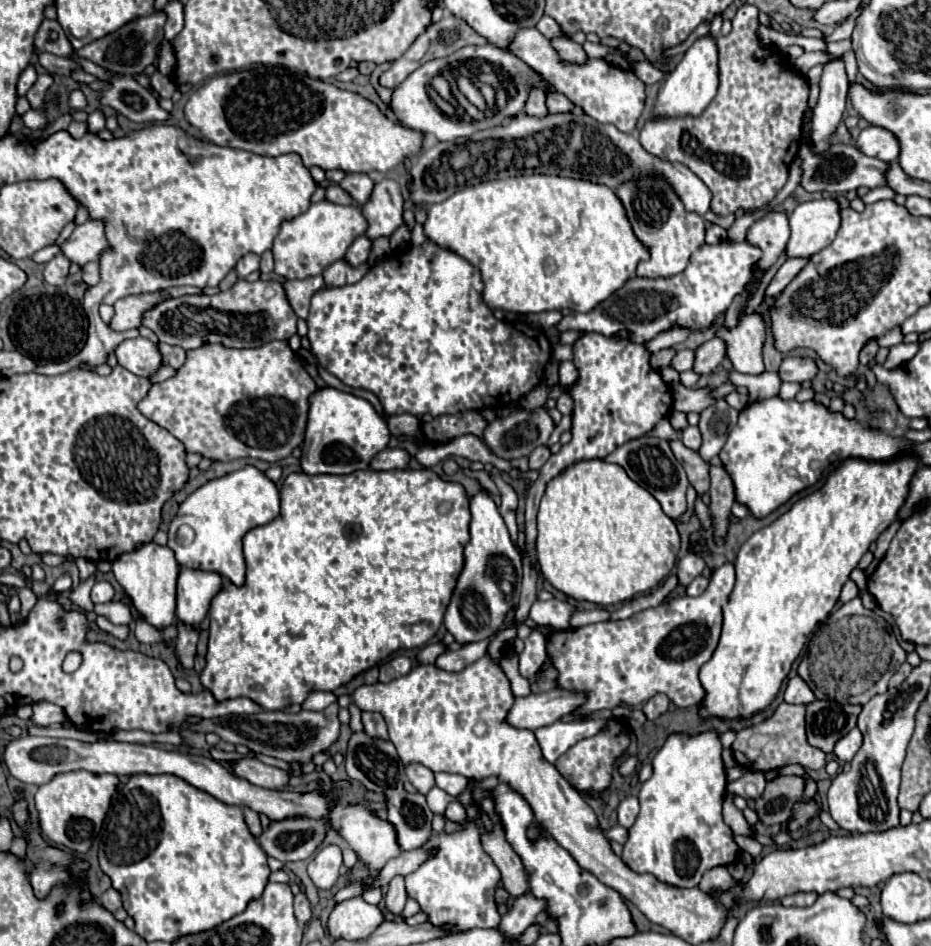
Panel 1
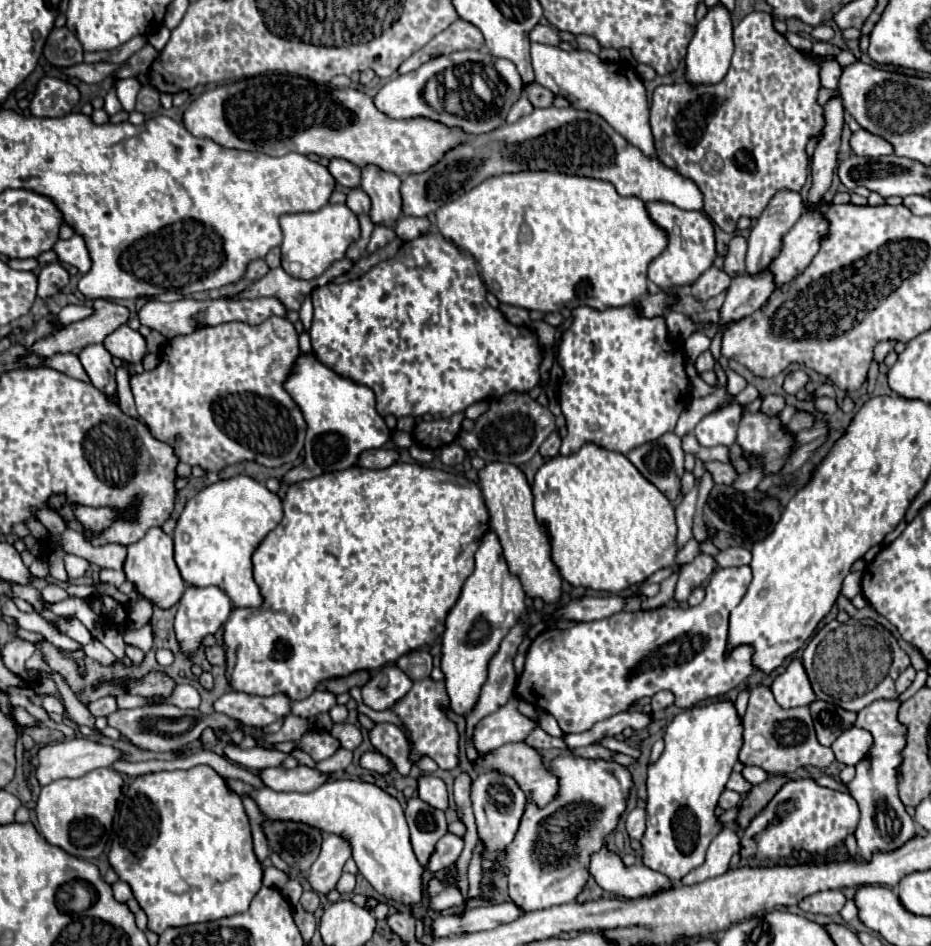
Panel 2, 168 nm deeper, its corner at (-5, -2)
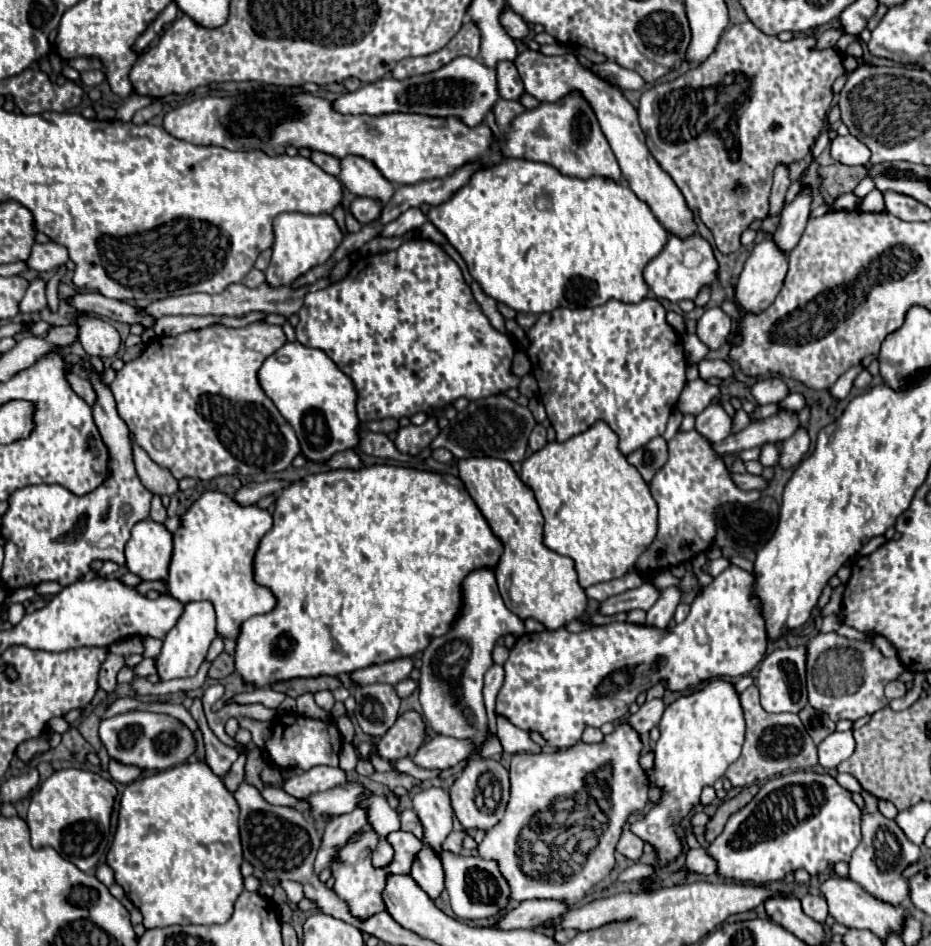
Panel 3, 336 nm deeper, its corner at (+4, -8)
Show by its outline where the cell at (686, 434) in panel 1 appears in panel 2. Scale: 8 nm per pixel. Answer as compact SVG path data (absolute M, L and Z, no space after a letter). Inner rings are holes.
M729 403L725 407L707 413L695 427L697 441L703 447L733 445L741 415L743 415L743 407L739 403Z

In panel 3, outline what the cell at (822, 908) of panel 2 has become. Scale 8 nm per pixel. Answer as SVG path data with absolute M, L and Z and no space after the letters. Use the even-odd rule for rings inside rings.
M806 895L800 899L802 901L802 909L808 917L812 917L814 921L824 923L828 917L828 907L826 907L826 899L824 897L814 897L814 895Z

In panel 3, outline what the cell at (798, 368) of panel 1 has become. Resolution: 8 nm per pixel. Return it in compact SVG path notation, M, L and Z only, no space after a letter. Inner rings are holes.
M770 377L764 381L758 381L752 387L752 395L756 397L756 401L760 405L768 405L768 403L780 403L786 395L790 393L788 385L780 379L780 377Z

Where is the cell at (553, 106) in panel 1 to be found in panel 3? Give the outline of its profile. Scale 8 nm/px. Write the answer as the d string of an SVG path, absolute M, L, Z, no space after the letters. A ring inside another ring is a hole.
M512 61L498 63L496 65L496 73L498 73L498 91L500 91L500 97L520 101L520 97L526 93L526 89L522 87L522 79L520 79L514 63Z

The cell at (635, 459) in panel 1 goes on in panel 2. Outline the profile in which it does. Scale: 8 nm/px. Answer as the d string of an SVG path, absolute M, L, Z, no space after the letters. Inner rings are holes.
M665 433L657 441L635 447L629 461L649 479L669 501L679 497L679 477L683 475L683 447L675 433Z

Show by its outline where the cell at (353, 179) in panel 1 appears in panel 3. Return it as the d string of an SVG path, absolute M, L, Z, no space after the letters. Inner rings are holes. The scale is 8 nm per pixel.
M314 151L312 157L310 157L322 171L326 171L328 175L334 175L338 177L340 175L340 161L332 155L326 155L326 153L320 153L320 151Z

